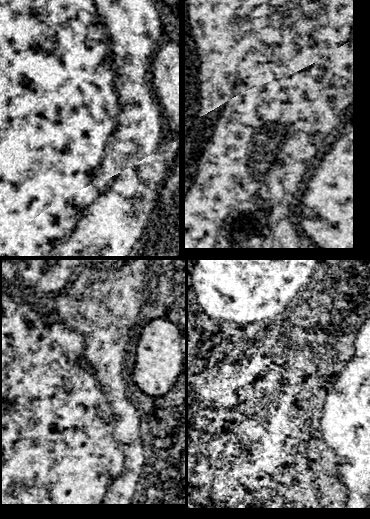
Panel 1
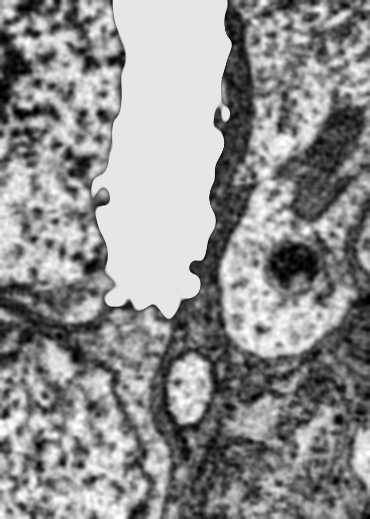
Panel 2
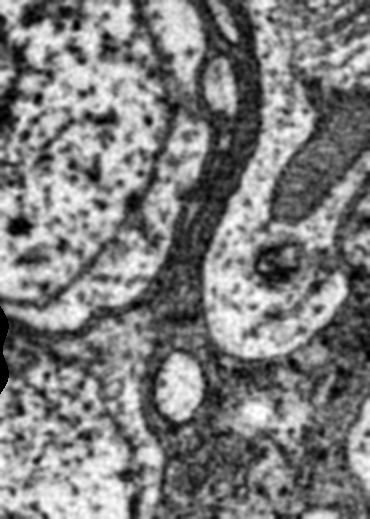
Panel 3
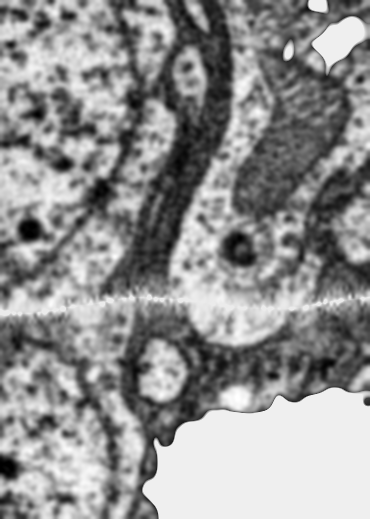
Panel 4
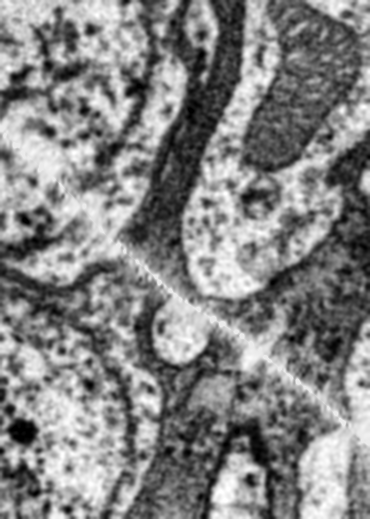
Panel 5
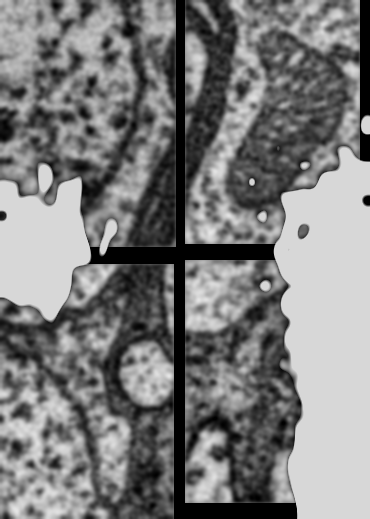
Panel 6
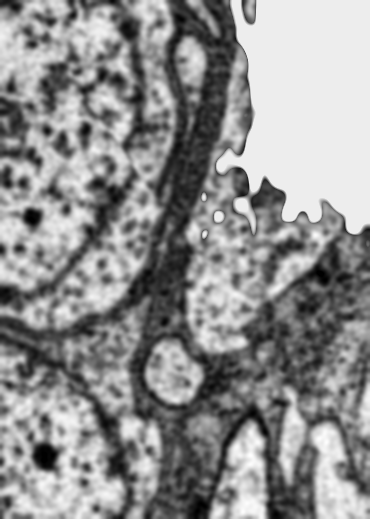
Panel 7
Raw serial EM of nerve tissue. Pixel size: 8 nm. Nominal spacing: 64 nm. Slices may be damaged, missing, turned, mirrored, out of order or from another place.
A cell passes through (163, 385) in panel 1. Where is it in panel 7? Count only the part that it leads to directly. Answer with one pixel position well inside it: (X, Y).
(170, 374)

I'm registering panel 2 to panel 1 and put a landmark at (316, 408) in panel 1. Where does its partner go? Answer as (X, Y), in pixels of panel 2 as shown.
(341, 443)

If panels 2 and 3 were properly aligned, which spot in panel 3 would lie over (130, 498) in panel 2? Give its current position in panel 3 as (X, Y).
(120, 503)

